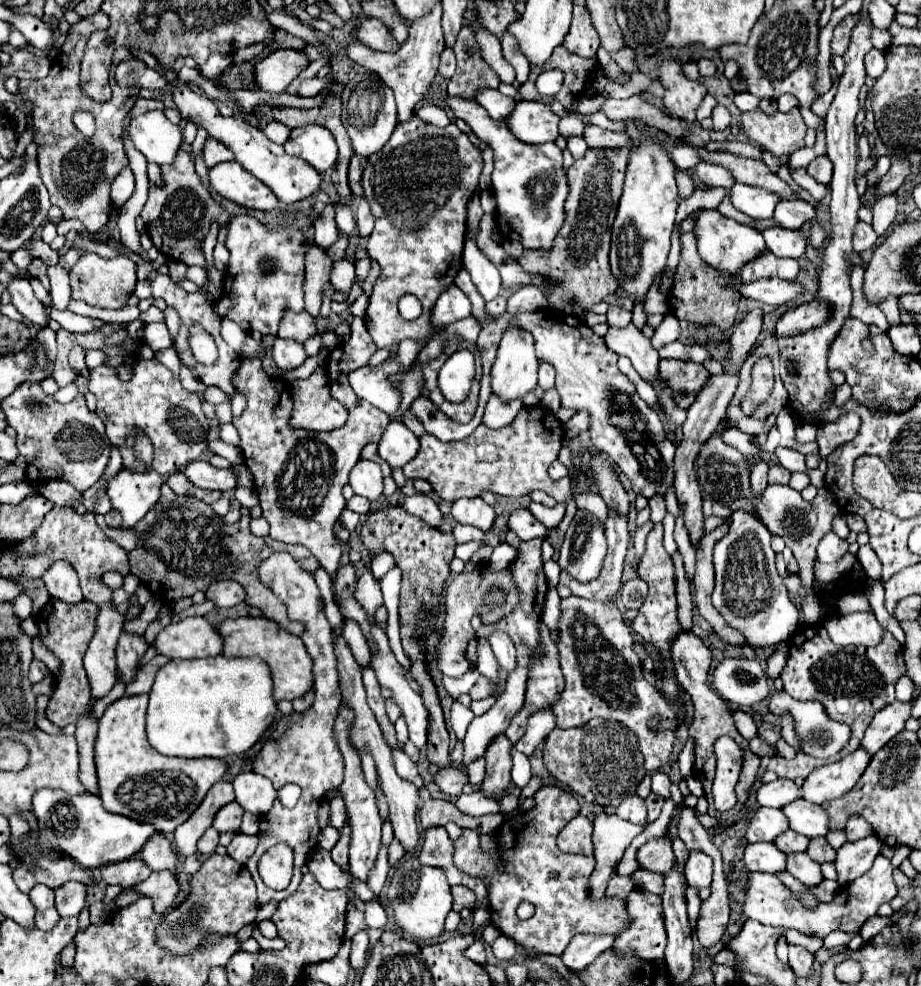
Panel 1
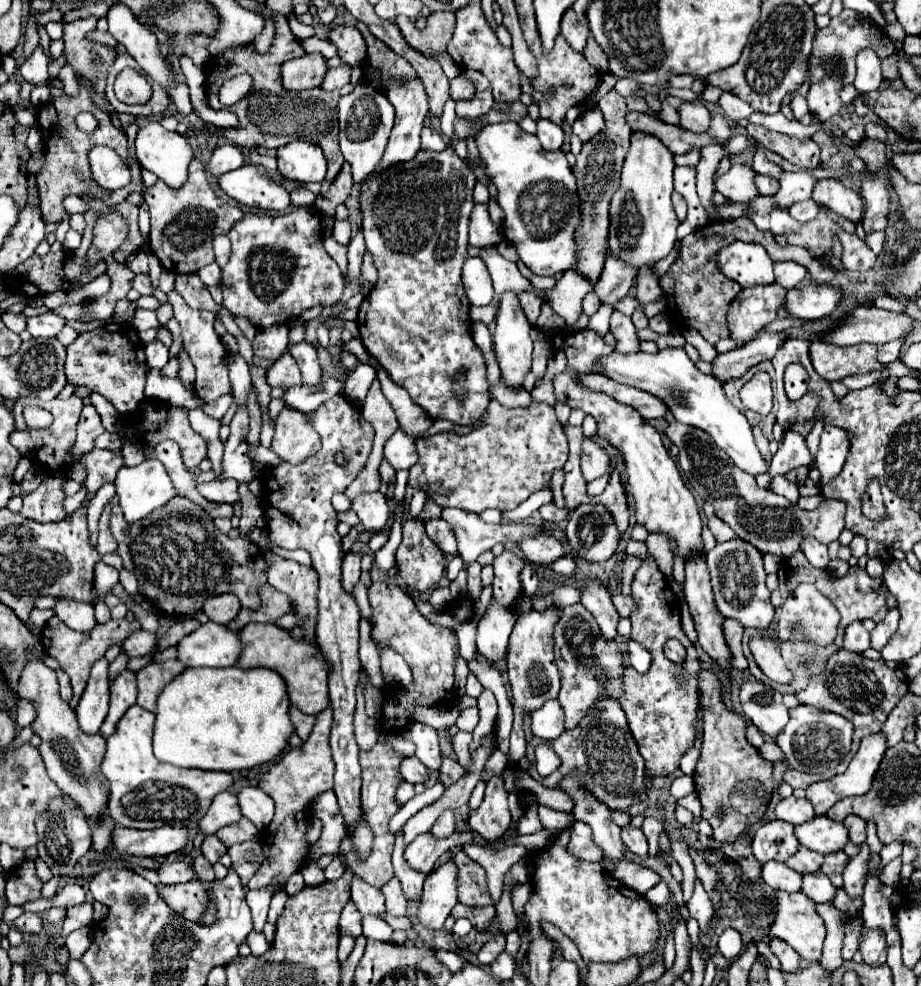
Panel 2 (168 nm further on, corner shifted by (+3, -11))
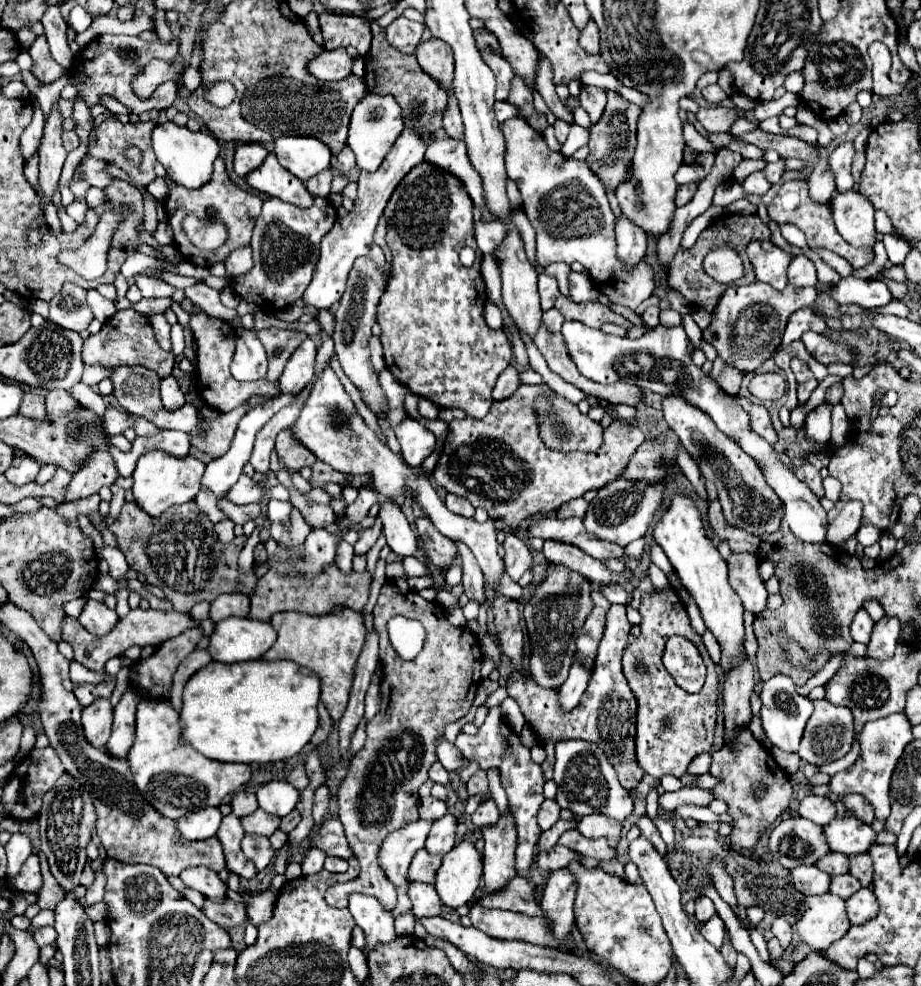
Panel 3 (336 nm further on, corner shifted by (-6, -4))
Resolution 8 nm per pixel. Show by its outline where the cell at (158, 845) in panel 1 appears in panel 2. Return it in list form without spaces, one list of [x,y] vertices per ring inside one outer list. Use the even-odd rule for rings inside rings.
[[[174,862],[174,864],[164,864],[158,872],[160,882],[166,886],[172,884],[182,884],[182,882],[190,882],[194,880],[194,868],[186,862]]]

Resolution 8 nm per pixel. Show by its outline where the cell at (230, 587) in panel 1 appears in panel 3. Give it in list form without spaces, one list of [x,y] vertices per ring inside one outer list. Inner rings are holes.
[[[225,593],[211,603],[211,619],[217,623],[227,617],[247,617],[249,597],[243,593]]]

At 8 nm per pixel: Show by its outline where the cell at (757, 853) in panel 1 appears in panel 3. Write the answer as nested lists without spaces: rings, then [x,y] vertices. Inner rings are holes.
[[[801,865],[801,867],[793,867],[789,869],[793,885],[797,891],[801,891],[803,895],[821,895],[829,891],[829,875],[825,875],[823,871],[819,871],[815,865]]]

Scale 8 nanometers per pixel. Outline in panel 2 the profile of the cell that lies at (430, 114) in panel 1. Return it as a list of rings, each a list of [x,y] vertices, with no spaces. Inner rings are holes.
[[[424,128],[422,130],[422,148],[432,150],[432,152],[440,152],[442,148],[446,148],[446,142],[432,128]]]

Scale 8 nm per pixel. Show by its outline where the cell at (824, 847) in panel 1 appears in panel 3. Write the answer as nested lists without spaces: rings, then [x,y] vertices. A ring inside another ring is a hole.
[[[851,855],[849,857],[849,873],[861,881],[863,887],[871,885],[873,879],[873,863],[869,855]]]

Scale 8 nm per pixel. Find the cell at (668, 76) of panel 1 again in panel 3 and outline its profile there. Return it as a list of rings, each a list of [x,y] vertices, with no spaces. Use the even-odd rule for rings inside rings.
[[[705,107],[697,111],[697,121],[707,133],[727,133],[731,123],[735,121],[737,111],[727,107]]]

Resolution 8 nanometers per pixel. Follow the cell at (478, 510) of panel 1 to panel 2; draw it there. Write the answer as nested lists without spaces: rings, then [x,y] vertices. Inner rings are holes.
[[[442,508],[442,520],[446,520],[450,524],[450,528],[454,530],[456,534],[456,540],[458,540],[458,552],[460,552],[460,558],[464,560],[464,568],[468,570],[472,562],[476,562],[476,558],[484,552],[484,550],[490,550],[494,544],[498,542],[522,542],[524,538],[530,538],[530,536],[536,536],[536,534],[546,534],[546,536],[552,536],[556,538],[560,544],[566,544],[568,538],[562,530],[558,528],[544,528],[544,526],[536,526],[536,524],[486,524],[482,522],[480,516],[472,514],[472,512],[464,512],[464,510],[458,510],[458,508]]]

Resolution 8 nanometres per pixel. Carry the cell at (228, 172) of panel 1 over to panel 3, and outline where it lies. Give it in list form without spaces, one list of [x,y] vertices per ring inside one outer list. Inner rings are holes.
[[[273,153],[265,157],[261,167],[253,169],[251,175],[245,177],[247,185],[259,193],[265,193],[269,197],[277,197],[281,201],[309,207],[313,203],[313,195],[305,189],[305,185],[299,179],[293,179],[289,171],[285,171]]]

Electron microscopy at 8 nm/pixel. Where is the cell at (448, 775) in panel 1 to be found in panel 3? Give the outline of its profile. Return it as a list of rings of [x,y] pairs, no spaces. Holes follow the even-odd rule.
[[[447,813],[433,823],[425,849],[429,853],[449,853],[455,845],[455,837],[457,837],[457,817],[453,813]]]

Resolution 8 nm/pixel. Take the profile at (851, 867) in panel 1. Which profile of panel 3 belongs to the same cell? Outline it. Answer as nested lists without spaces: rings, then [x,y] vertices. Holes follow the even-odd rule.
[[[861,887],[853,897],[849,897],[845,901],[845,911],[853,925],[861,925],[861,923],[873,919],[873,915],[877,915],[877,911],[879,911],[873,891],[869,887]]]

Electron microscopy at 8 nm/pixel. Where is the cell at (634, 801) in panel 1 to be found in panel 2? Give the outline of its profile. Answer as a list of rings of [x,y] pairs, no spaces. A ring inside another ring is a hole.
[[[624,826],[622,828],[622,842],[638,858],[642,858],[642,860],[648,858],[648,844],[646,844],[646,838],[644,838],[644,834],[642,834],[640,828]]]

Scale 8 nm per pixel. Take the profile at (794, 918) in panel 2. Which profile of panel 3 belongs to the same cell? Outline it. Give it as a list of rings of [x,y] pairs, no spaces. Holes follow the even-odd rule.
[[[811,895],[805,897],[803,913],[793,925],[801,941],[813,951],[825,951],[833,941],[841,939],[849,929],[845,917],[845,901],[837,895]]]

